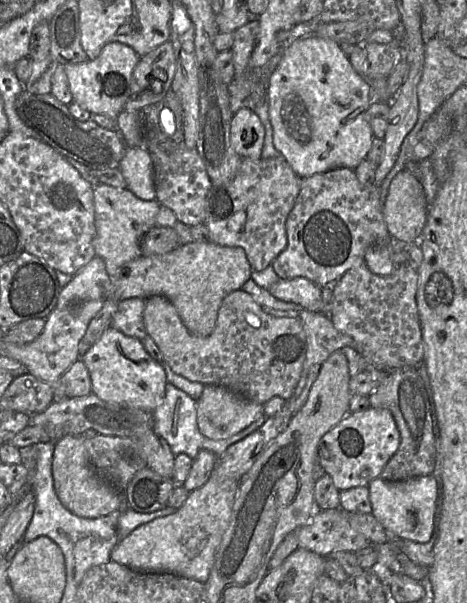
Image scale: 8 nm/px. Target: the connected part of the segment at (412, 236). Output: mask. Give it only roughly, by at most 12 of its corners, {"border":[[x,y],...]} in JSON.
{"border":[[398,173],[383,202],[397,242],[418,241],[427,222],[422,184]]}

